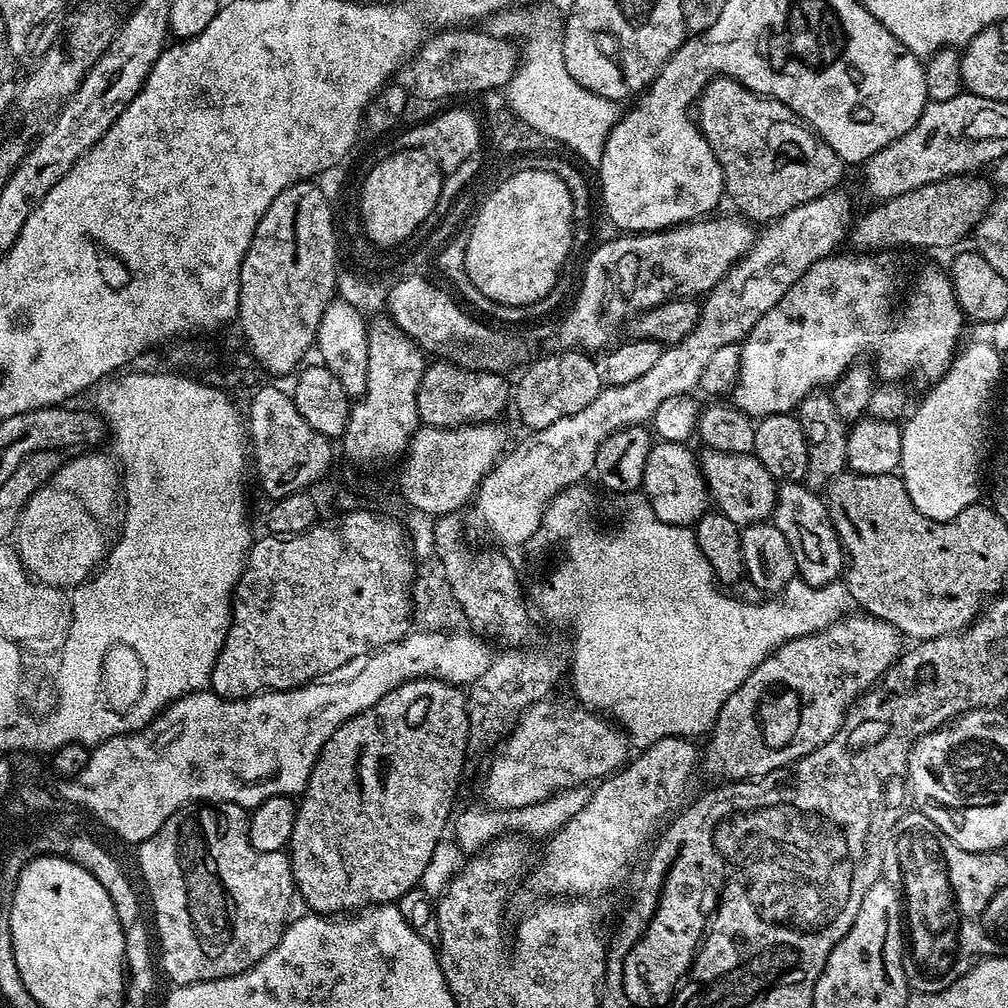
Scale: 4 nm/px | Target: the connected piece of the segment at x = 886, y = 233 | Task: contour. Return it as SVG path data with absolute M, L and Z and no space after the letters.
M980 174L948 176L877 203L876 208L855 221L850 233L851 247L856 250L888 250L884 248L909 244L912 248L955 249L955 244L963 236L973 235L976 225L994 203L993 185L985 177L984 180Z

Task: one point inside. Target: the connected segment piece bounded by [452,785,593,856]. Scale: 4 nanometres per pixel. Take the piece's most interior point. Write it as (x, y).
(474, 829)

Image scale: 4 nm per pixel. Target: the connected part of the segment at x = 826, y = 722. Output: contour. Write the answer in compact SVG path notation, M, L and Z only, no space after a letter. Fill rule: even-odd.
M845 614L839 618L833 619L827 628L823 628L821 632L812 632L808 636L799 636L790 642L786 642L782 647L771 652L769 656L763 660L757 668L749 674L746 682L742 682L742 686L738 686L738 690L734 690L734 694L730 694L730 698L726 698L726 702L722 706L722 710L718 714L715 724L710 729L710 735L707 737L708 749L702 752L702 768L709 772L712 776L721 776L719 779L724 782L743 782L753 778L759 778L768 772L774 772L777 768L786 768L801 760L806 754L810 754L814 750L818 750L826 742L830 742L835 738L837 732L844 727L846 717L850 709L855 705L856 701L869 691L879 681L880 677L896 663L901 655L902 637L894 626L890 626L884 620L879 620L877 616L869 616L867 614L856 614L860 616L852 616L853 614Z

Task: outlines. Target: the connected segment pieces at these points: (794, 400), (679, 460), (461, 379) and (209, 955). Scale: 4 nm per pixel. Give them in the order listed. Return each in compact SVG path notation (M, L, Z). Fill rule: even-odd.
M848 250L845 256L833 254L822 257L818 262L814 262L814 266L810 266L810 270L806 270L806 274L802 274L802 278L798 278L798 282L794 282L794 286L790 286L790 290L786 290L786 294L782 294L782 298L777 304L770 306L770 310L766 310L766 314L762 314L762 318L758 318L758 322L754 322L754 326L748 331L747 336L744 337L740 344L740 369L738 370L736 385L732 387L730 393L731 403L739 412L745 412L753 418L795 413L811 392L824 390L835 384L836 379L847 368L852 367L863 357L860 356L863 352L872 352L873 358L876 359L876 364L874 363L875 375L884 382L900 382L903 381L903 376L913 376L918 383L932 386L948 375L958 355L958 349L961 347L960 335L964 332L964 324L966 325L966 317L962 309L960 309L958 298L954 294L951 275L945 269L944 272L940 268L922 269L913 278L912 285L909 286L908 293L904 296L904 301L897 306L896 312L892 312L892 299L896 296L896 272L888 265L888 260L884 256L887 255L857 254L855 251Z
M667 442L653 443L646 458L642 492L648 495L647 507L667 524L691 525L710 508L710 497L697 457L688 446Z
M455 362L429 363L425 367L418 394L416 405L420 415L420 424L429 428L460 428L464 424L487 424L500 418L504 407L510 404L510 384L507 384L505 377L499 372L481 372L474 368L466 368Z
M193 802L183 808L178 809L174 814L170 814L170 818L166 818L166 822L162 822L162 826L158 831L153 834L149 840L144 840L140 845L138 845L138 852L140 852L140 872L144 875L144 880L148 883L148 892L152 895L152 908L156 911L156 928L160 931L160 956L158 952L158 960L161 964L164 963L164 972L169 976L173 981L171 982L176 986L183 986L185 984L201 984L207 980L221 980L227 976L237 976L242 974L248 968L253 968L259 960L266 958L266 954L270 954L270 950L274 950L274 946L280 941L280 936L284 933L286 927L285 918L286 918L286 905L289 903L290 896L294 892L294 881L292 879L292 861L290 859L289 853L287 851L283 852L259 852L254 850L254 846L250 842L248 837L248 818L249 813L242 806L237 804L229 804L227 802Z

